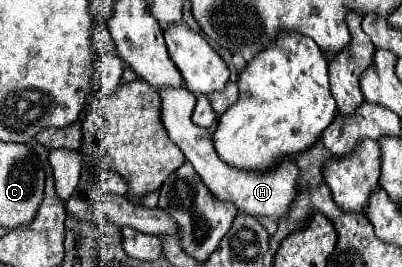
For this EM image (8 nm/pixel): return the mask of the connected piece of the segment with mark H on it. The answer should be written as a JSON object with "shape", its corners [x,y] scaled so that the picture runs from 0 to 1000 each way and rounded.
{"shape":[[[445,322],[445,330],[396,330],[391,345],[396,345],[396,375],[400,375],[405,472],[420,502],[420,517],[455,562],[460,592],[480,614],[480,629],[500,659],[505,689],[530,719],[535,742],[580,757],[600,794],[624,801],[634,816],[649,816],[649,809],[704,816],[714,801],[734,727],[744,719],[744,704],[739,704],[744,637],[739,637],[729,599],[709,592],[704,607],[684,614],[664,644],[585,629],[585,622],[575,622],[545,592],[520,487],[505,487],[505,479],[480,464],[475,412],[485,390],[485,352],[475,337],[465,337],[460,322]]]}

